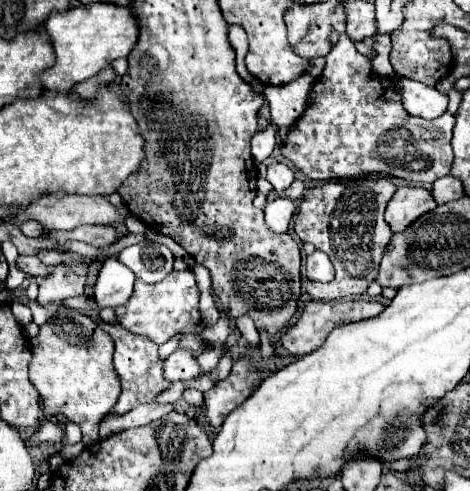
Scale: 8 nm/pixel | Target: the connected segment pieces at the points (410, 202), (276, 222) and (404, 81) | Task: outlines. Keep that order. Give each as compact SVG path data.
M400 186L394 192L392 200L388 202L384 218L390 224L392 232L400 232L408 224L412 224L418 216L434 208L436 208L436 202L430 190L420 188L420 186Z
M276 198L276 200L268 202L266 208L264 208L264 212L266 212L266 226L272 232L278 232L278 234L288 232L288 226L292 222L294 210L296 210L296 204L290 198Z
M398 78L398 88L400 88L400 96L402 96L402 106L412 116L430 120L430 118L438 118L446 112L448 96L438 92L436 88L424 86L424 84L420 84L416 80L408 80L408 78Z

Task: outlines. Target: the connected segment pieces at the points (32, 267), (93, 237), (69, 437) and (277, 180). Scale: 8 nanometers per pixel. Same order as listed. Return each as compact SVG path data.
M20 256L20 258L16 260L16 266L18 266L20 270L24 270L26 274L36 276L36 278L46 278L46 276L50 276L50 272L52 272L52 268L46 266L46 264L42 264L36 256Z
M78 226L70 232L46 232L46 234L56 238L60 244L64 244L68 240L80 240L94 248L104 248L118 240L114 226Z
M70 421L65 424L65 435L67 445L76 444L82 440L80 427Z
M282 162L268 164L266 180L274 186L274 190L278 194L284 194L284 190L294 182L294 170L288 164L282 164Z

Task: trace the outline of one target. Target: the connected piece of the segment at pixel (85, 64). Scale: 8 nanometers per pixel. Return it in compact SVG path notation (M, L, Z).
M94 4L90 8L78 6L66 10L64 14L52 12L44 28L52 40L56 56L56 64L40 74L40 84L48 92L68 92L74 88L74 84L96 76L114 60L126 58L138 38L138 26L132 18L132 12L114 4Z

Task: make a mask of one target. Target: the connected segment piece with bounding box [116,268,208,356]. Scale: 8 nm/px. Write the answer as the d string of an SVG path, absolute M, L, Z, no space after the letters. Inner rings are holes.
M186 268L182 272L172 270L170 276L166 276L160 282L154 282L154 284L136 280L132 298L128 300L126 306L116 310L116 316L118 316L120 326L124 326L126 330L130 330L134 334L146 334L156 344L164 344L174 334L184 334L186 336L184 346L190 348L194 352L194 356L198 356L204 348L208 348L208 344L196 336L204 328L204 324L200 320L200 312L198 312L198 302L200 302L200 290L196 286L194 272L190 268Z

